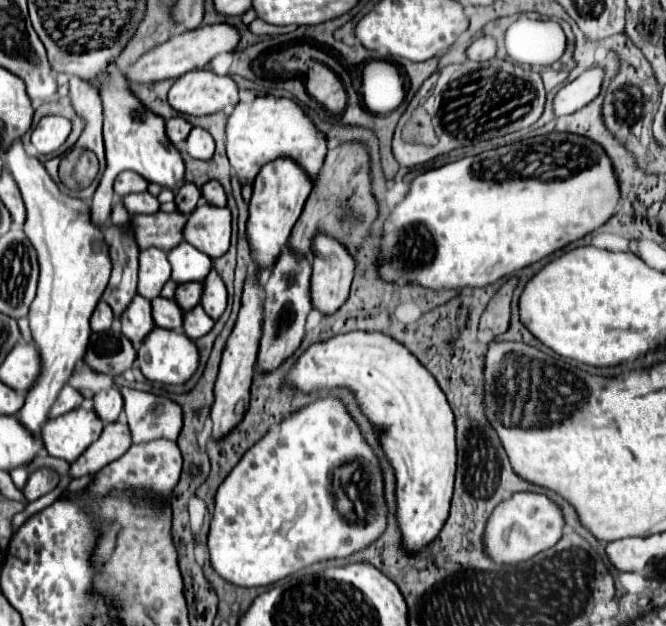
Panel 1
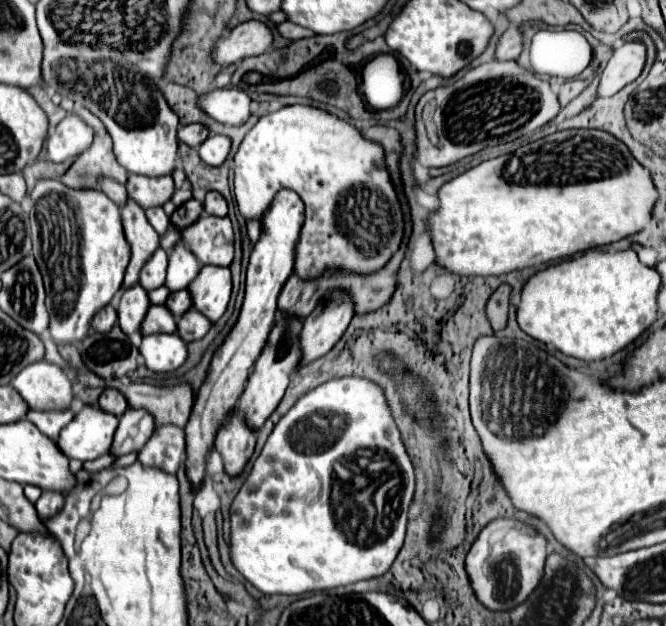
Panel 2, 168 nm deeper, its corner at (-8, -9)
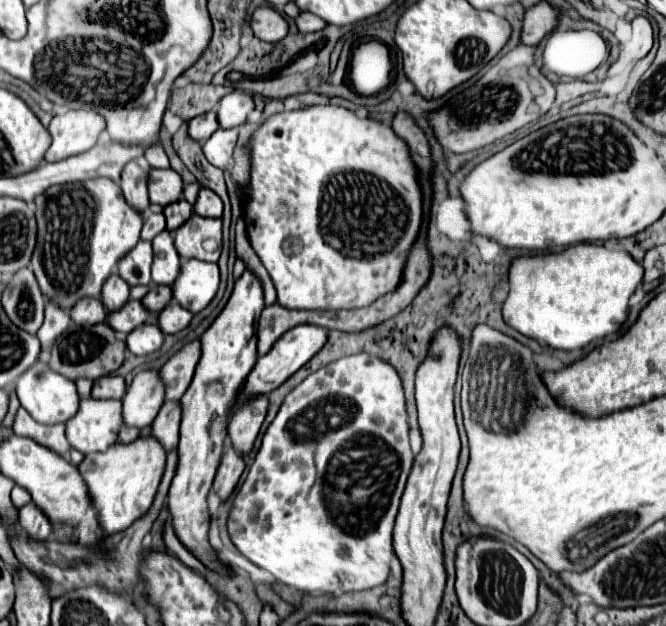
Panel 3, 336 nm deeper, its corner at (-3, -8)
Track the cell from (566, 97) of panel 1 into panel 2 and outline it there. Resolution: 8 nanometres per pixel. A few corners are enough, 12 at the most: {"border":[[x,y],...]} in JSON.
{"border":[[641,40],[615,48],[601,76],[599,96],[613,96],[641,74]]}

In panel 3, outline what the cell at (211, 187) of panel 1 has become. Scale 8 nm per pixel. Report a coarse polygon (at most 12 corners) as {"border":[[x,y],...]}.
{"border":[[202,187],[194,213],[222,217],[222,201],[214,191]]}

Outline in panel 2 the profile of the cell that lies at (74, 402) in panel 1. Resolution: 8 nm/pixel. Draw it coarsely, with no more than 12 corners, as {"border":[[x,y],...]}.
{"border":[[71,410],[37,412],[27,418],[51,440],[73,420]]}

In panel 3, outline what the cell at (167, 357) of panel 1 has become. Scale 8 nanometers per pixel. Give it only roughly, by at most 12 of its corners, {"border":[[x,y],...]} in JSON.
{"border":[[142,325],[128,335],[134,355],[150,355],[164,345],[158,325]]}

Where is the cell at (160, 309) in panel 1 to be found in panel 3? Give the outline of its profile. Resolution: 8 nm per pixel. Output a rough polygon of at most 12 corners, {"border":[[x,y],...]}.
{"border":[[130,301],[110,313],[110,325],[120,335],[148,323],[150,311]]}

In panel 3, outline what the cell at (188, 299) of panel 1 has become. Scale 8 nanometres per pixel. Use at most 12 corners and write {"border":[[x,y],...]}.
{"border":[[156,285],[142,305],[160,313],[172,301],[172,289]]}

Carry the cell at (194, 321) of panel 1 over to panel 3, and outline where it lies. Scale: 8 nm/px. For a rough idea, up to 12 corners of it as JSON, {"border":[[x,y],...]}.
{"border":[[176,301],[158,315],[162,333],[172,335],[186,329],[192,313]]}

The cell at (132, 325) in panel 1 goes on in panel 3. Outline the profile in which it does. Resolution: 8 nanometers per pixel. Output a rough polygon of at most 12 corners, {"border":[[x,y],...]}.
{"border":[[112,275],[104,283],[102,303],[114,313],[130,301],[130,285]]}

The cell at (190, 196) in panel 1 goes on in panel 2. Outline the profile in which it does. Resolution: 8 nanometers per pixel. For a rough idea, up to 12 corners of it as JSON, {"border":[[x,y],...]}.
{"border":[[195,198],[171,214],[175,230],[187,228],[201,216],[201,202]]}

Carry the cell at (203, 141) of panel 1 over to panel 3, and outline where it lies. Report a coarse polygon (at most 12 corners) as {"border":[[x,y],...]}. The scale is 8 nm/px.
{"border":[[216,129],[202,143],[204,157],[224,167],[238,129]]}

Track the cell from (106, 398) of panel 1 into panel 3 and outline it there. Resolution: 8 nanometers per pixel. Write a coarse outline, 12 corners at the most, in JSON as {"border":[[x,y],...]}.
{"border":[[124,377],[94,381],[94,399],[122,399]]}

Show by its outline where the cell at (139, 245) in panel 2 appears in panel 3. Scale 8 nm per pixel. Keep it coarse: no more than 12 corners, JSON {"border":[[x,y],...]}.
{"border":[[136,161],[124,165],[120,189],[140,215],[150,205],[146,173]]}

